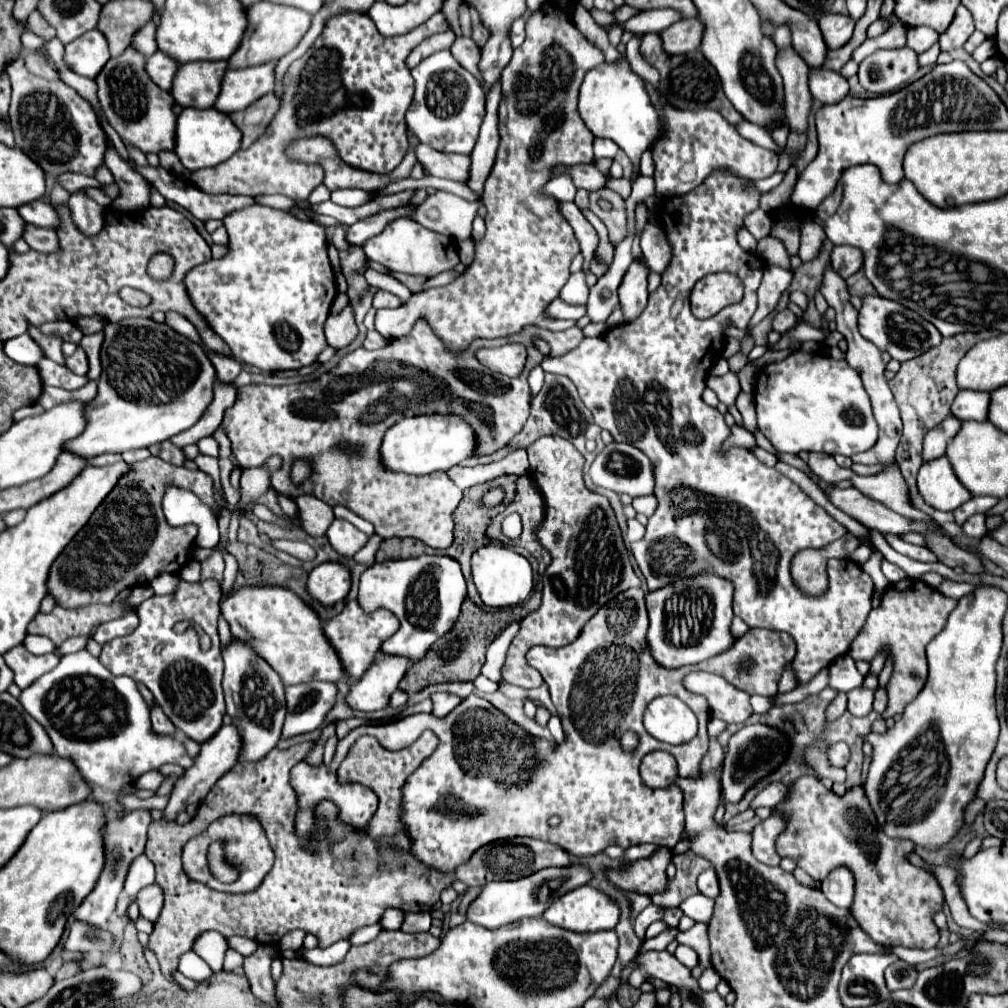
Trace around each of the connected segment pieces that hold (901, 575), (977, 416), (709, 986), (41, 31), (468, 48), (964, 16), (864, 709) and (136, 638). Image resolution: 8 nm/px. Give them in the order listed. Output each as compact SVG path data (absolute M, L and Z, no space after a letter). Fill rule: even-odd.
M884 560L881 565L881 569L885 577L891 584L895 584L898 581L907 578L907 575L896 565Z
M959 390L951 412L953 416L961 418L961 420L977 420L983 422L987 420L987 412L989 412L989 400L991 396L987 392L979 392L979 390Z
M707 968L697 982L699 982L699 988L701 988L701 990L709 992L709 990L715 990L715 986L719 984L719 980L721 980L721 978L719 978L711 968Z
M35 10L35 12L31 12L31 16L27 18L27 24L29 24L29 30L31 32L35 32L35 34L39 34L39 36L43 36L45 40L49 40L49 38L55 38L55 28L41 16L41 12L39 10Z
M457 36L455 42L453 42L453 46L451 46L449 50L451 50L453 58L455 58L467 72L475 74L475 78L481 80L481 78L479 78L479 66L477 66L477 64L479 64L479 54L481 54L481 50L479 50L479 46L477 46L471 38L467 38L467 36Z
M958 6L951 26L939 36L941 50L949 52L953 48L961 48L963 42L967 42L967 38L973 34L973 30L975 30L975 26L973 26L973 18L971 18L969 10L965 10L965 6Z
M859 686L851 692L847 692L849 696L849 704L847 704L847 710L853 714L853 716L867 716L871 712L871 704L873 704L873 690L865 688L865 686Z
M179 580L179 590L173 596L153 596L139 608L139 626L133 634L115 638L103 646L99 660L113 674L125 674L135 682L145 684L155 700L163 706L163 712L171 722L191 740L207 742L223 724L225 700L221 690L223 658L217 634L217 616L221 600L221 588L215 580L189 584ZM181 620L199 624L205 632L211 632L211 648L203 652L195 636L181 638L173 632L173 626Z

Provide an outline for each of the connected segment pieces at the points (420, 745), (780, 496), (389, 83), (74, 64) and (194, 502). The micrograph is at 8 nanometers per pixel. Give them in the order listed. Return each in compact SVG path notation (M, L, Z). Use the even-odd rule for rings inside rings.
M425 730L415 744L399 752L383 748L373 736L361 736L340 765L338 781L340 784L360 783L371 788L379 798L379 808L367 828L353 832L351 826L345 826L339 820L333 802L319 802L313 810L315 842L309 846L303 846L295 832L295 814L299 804L297 794L289 784L289 772L313 750L315 742L295 744L289 750L273 748L259 762L235 764L233 770L215 782L207 798L199 804L197 816L185 826L153 820L149 826L145 856L155 864L155 882L165 894L165 906L149 934L147 948L155 952L165 978L173 982L171 972L177 970L177 958L183 952L189 952L195 938L205 930L217 930L225 938L239 934L259 944L277 946L285 932L301 928L315 934L321 948L327 948L337 940L349 940L357 928L379 922L387 908L399 908L403 912L425 912L433 908L439 902L441 892L453 886L455 880L469 886L485 886L493 880L519 880L549 866L567 866L569 854L561 846L535 838L495 840L475 850L465 864L457 866L455 872L441 872L423 866L423 862L411 854L411 838L401 820L401 788L421 762L435 752L437 744L439 738L431 730ZM225 814L255 816L271 842L275 864L263 878L259 890L247 894L225 894L193 882L183 874L183 846Z
M711 174L711 178L707 178L693 192L671 200L667 198L659 210L659 220L671 242L673 258L669 268L661 276L661 286L649 296L645 310L635 320L623 322L597 338L585 338L575 350L567 352L561 358L545 360L541 368L545 372L571 378L571 382L579 390L583 404L593 412L597 426L609 430L615 442L627 442L643 450L655 466L655 498L659 500L659 506L649 518L645 538L631 544L633 556L639 564L641 574L647 580L649 590L663 588L691 574L699 574L699 570L715 570L715 574L733 582L733 612L749 628L789 632L795 638L797 656L793 660L793 670L799 682L805 684L821 668L829 666L835 658L847 654L853 638L859 634L867 614L871 612L875 586L871 576L863 572L863 568L859 568L855 562L827 560L827 594L809 596L795 588L789 570L791 558L805 548L823 548L825 544L841 538L847 530L821 506L817 506L795 482L757 460L751 450L733 446L725 454L721 454L721 444L731 434L729 426L735 424L733 416L727 412L723 420L723 414L717 408L711 408L701 400L701 394L707 388L707 374L711 366L723 356L727 326L749 326L749 320L757 308L757 288L763 278L763 258L759 258L755 252L745 252L735 238L737 230L743 226L743 218L759 206L761 196L753 188L745 190L745 182L747 180L731 178L731 174ZM713 272L737 274L745 284L745 296L739 304L727 306L715 318L699 320L691 314L689 292L699 278ZM679 296L683 296L683 308L677 316L671 316L671 306ZM717 510L721 512L719 520L731 524L729 530L719 528L719 538L713 534L709 536L711 530L717 530Z
M363 12L341 14L331 18L321 36L315 40L315 44L289 66L283 78L281 106L271 124L267 126L265 134L259 136L247 150L239 150L227 162L221 162L215 168L203 168L193 172L191 182L207 194L247 194L247 196L285 194L295 200L307 200L311 190L323 182L325 172L321 170L321 166L301 166L299 160L293 160L285 154L285 148L293 140L311 138L311 136L323 136L331 140L337 150L337 156L347 166L375 174L393 172L409 150L405 112L413 100L413 76L405 66L405 58L419 42L423 42L433 34L445 32L447 28L449 26L443 12L433 14L427 22L413 28L411 32L393 38L381 36L371 18L367 18L367 14Z
M91 30L65 46L65 64L87 78L95 78L109 60L107 38L99 30Z
M167 486L165 498L163 498L163 514L171 526L195 524L199 530L197 534L199 548L217 546L219 542L217 516L193 492L177 488L177 486Z

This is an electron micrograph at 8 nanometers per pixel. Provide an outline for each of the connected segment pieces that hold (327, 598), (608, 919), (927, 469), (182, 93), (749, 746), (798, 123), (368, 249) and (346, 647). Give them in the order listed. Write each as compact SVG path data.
M323 562L309 572L307 590L309 594L325 606L333 606L339 600L345 600L351 588L351 572L345 564Z
M581 886L579 890L567 892L543 914L547 922L575 932L611 930L617 926L619 916L621 910L617 900L593 886Z
M947 456L929 460L921 466L917 488L927 504L943 512L951 512L971 498L965 486L957 480Z
M194 61L181 64L175 82L173 98L183 108L211 108L221 92L221 80L227 61Z
M753 724L743 726L739 732L735 732L729 740L727 754L723 760L723 774L721 774L721 802L737 804L745 796L749 788L753 788L759 780L773 774L785 760L791 750L791 738L767 724Z
M793 46L777 50L775 66L783 76L783 84L785 84L785 106L787 106L789 128L797 132L805 132L807 116L811 110L811 94L807 90L809 66L793 50Z
M397 218L385 226L381 234L367 240L363 244L363 252L367 260L379 262L391 272L405 272L405 274L421 274L421 276L437 276L439 272L451 270L459 264L455 242L443 234L435 234L417 222L409 222L409 218Z
M349 600L343 608L341 614L337 614L335 618L331 618L325 626L325 636L329 638L331 646L335 646L343 666L345 666L345 672L351 680L359 680L365 670L371 666L371 662L375 660L375 654L381 650L381 644L393 636L397 630L399 630L399 620L393 612L385 610L385 608L379 608L371 614L363 612L363 608L359 606L357 600Z

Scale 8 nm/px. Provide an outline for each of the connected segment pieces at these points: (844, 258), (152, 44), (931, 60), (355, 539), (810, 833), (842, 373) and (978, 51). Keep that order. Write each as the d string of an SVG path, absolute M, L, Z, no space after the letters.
M835 246L831 254L831 266L841 278L849 278L863 266L863 254L859 248L853 246Z
M149 22L147 26L143 26L143 30L139 30L139 34L135 34L135 42L131 46L145 56L155 54L159 50L157 40L155 40L155 22Z
M933 44L929 50L925 50L923 54L919 54L919 64L921 66L927 66L927 64L935 64L937 62L937 56L939 56L939 44Z
M343 520L331 522L331 526L327 528L327 538L329 538L331 546L347 558L351 558L367 542L367 536L361 530L357 530L355 526L351 526L349 522L343 522Z
M799 778L791 786L787 800L775 810L791 814L787 830L777 840L781 856L795 860L815 882L821 882L839 866L847 866L853 872L855 900L851 912L877 944L907 948L937 946L939 928L933 922L933 914L943 906L943 890L929 872L907 862L907 852L913 850L911 842L887 838L879 830L861 786L847 790L845 796L837 796L817 778Z
M793 352L785 360L761 368L755 408L759 430L777 452L799 454L807 450L853 456L873 448L877 442L879 430L861 376L847 360L835 360L823 352Z
M987 38L982 44L980 44L973 52L973 58L981 63L986 59L992 57L996 53L995 41L991 38Z

